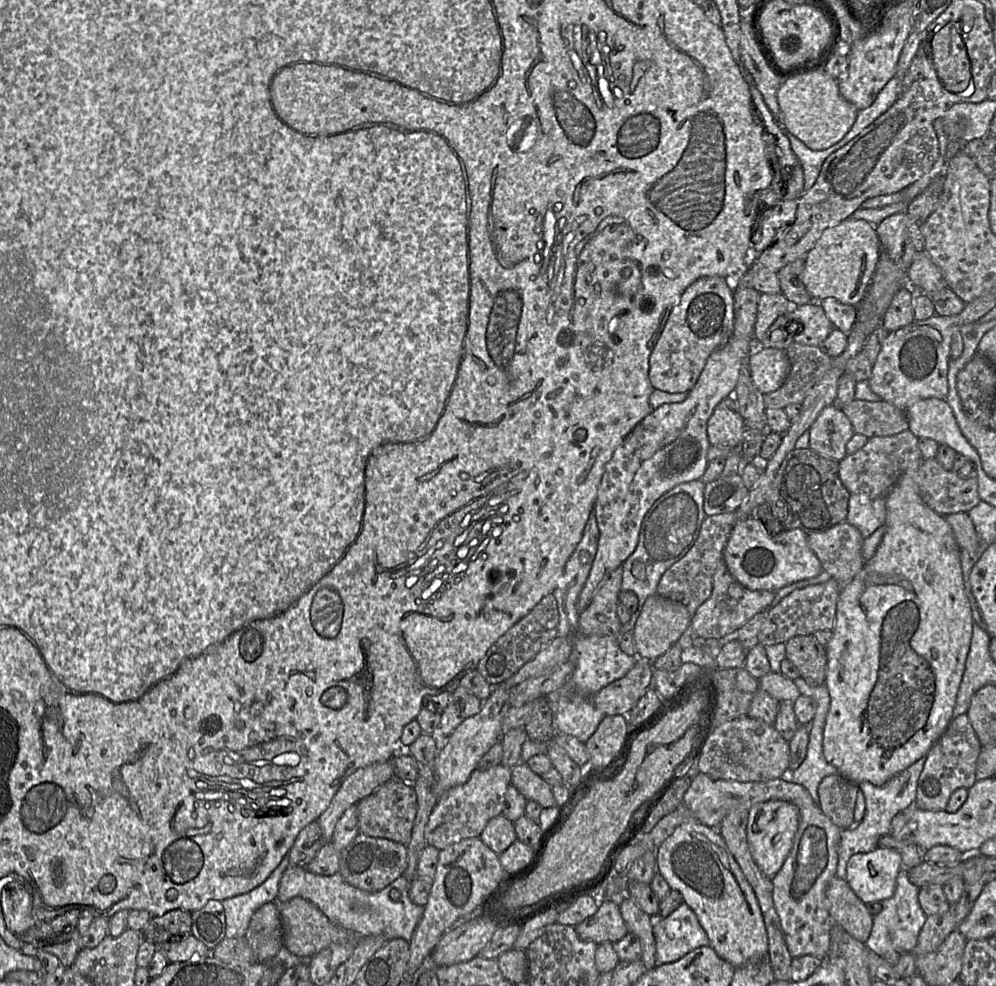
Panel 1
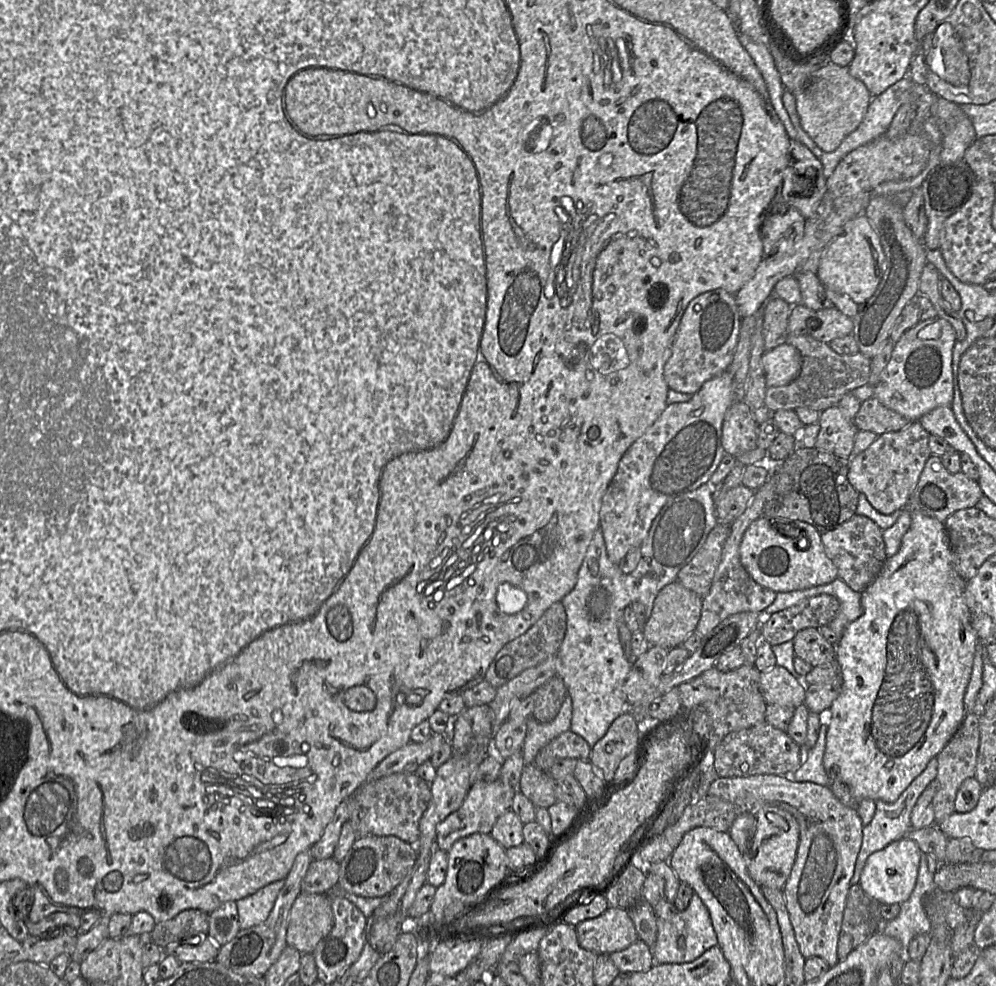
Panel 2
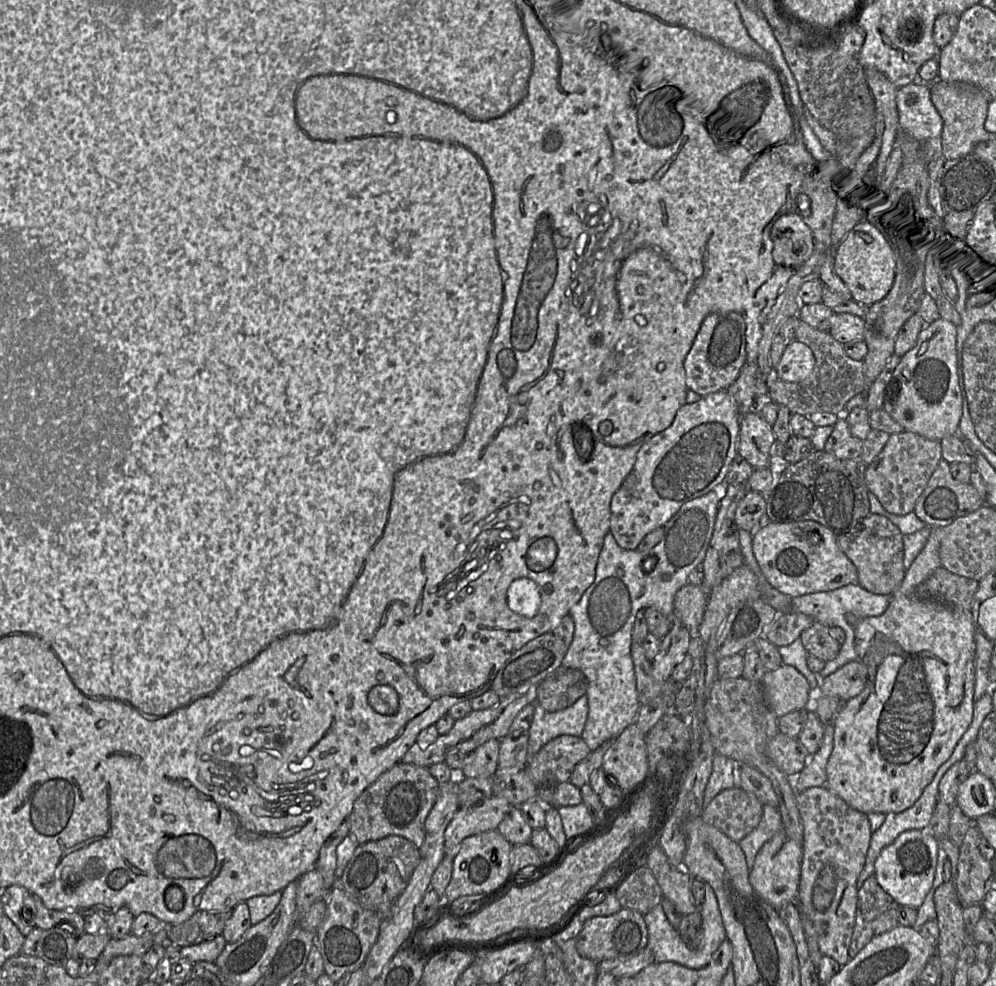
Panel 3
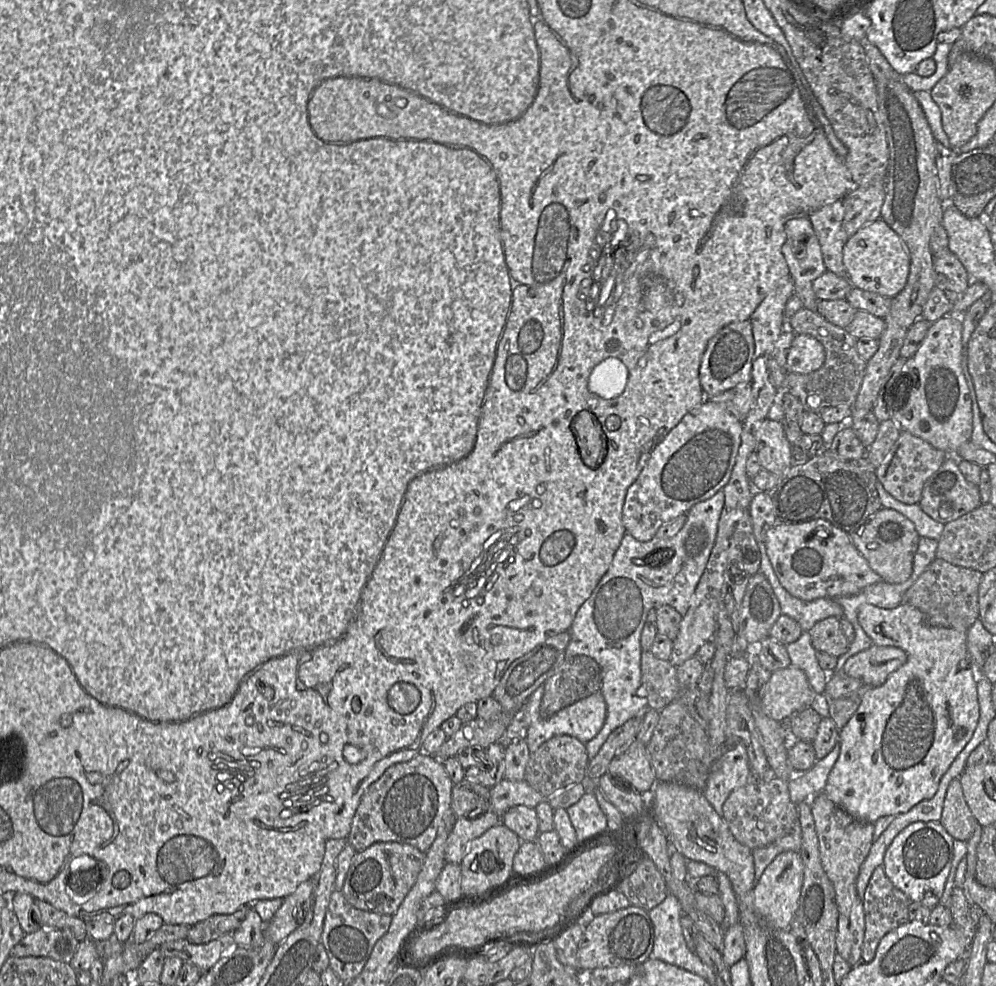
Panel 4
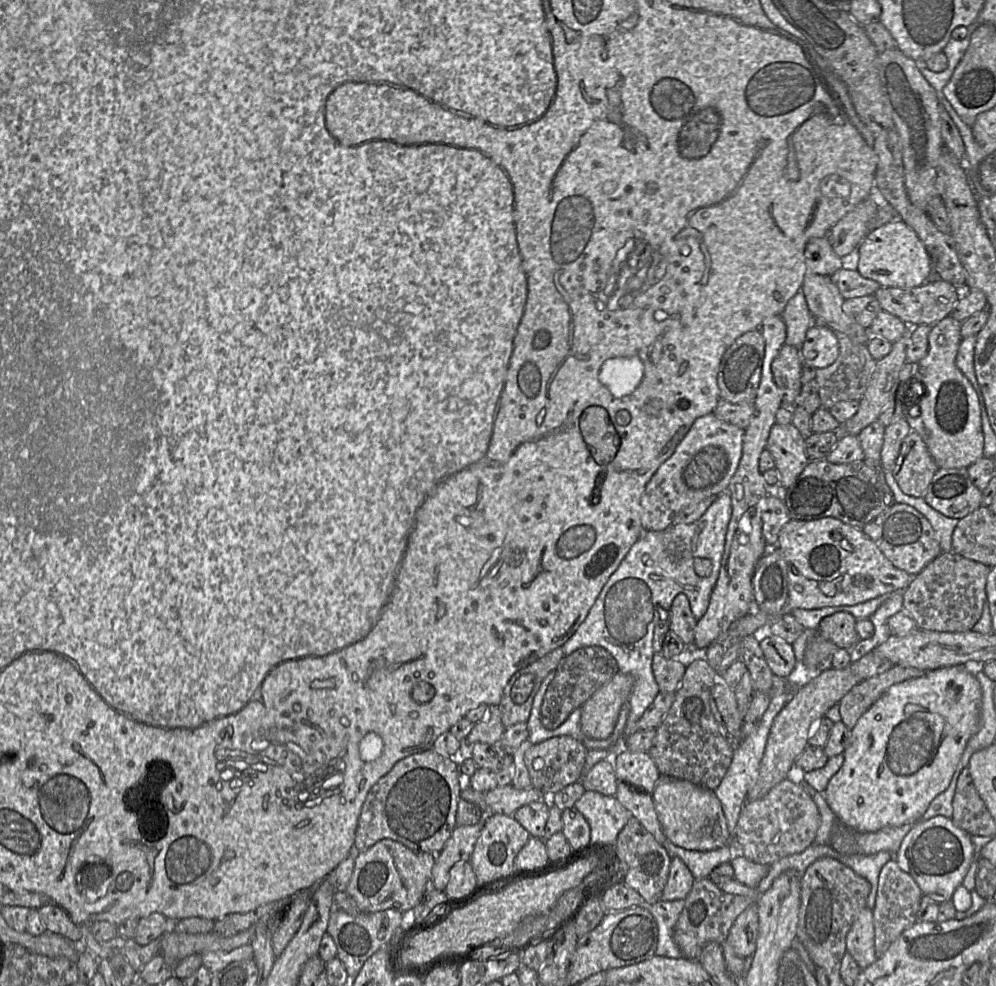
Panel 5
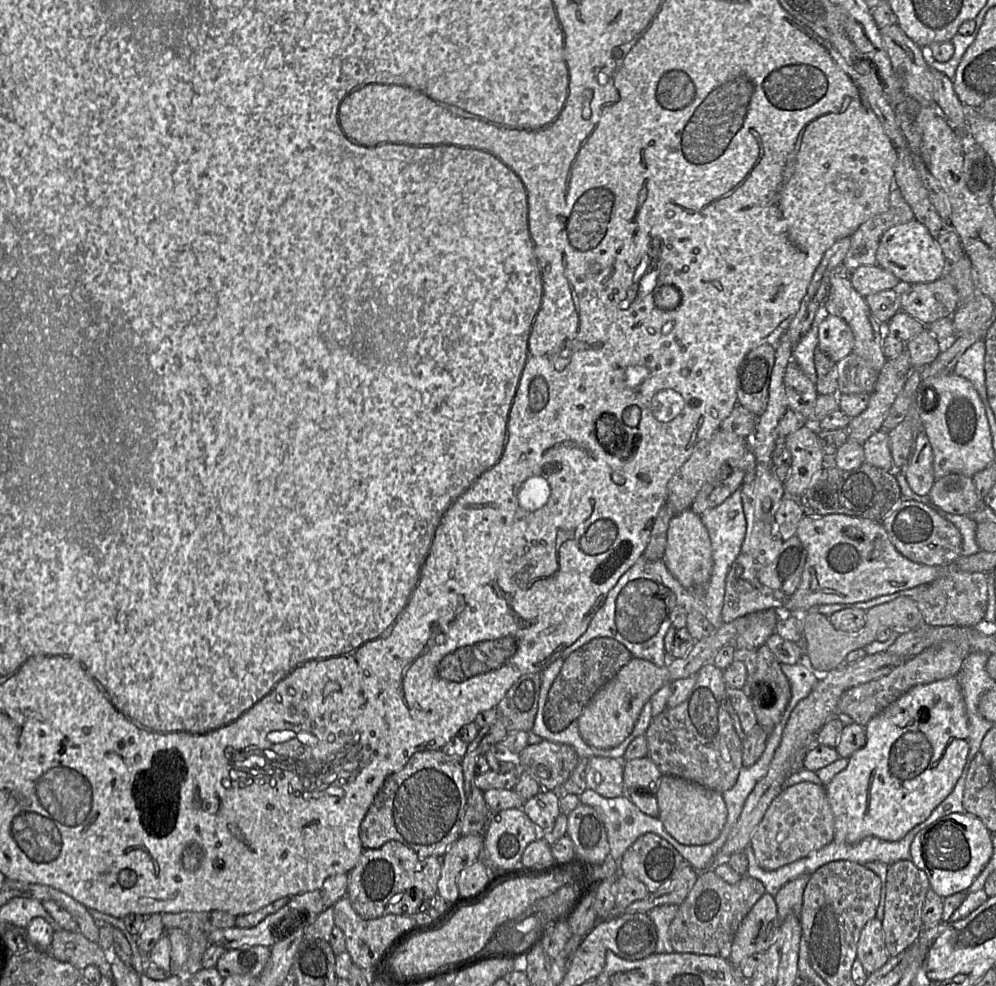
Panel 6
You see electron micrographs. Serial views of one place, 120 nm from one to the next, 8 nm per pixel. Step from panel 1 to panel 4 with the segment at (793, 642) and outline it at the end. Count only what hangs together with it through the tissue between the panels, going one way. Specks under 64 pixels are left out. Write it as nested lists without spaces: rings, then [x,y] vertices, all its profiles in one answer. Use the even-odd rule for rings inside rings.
[[[836,616],[818,621],[808,632],[817,652],[839,658],[849,649],[850,643],[841,629],[840,618]]]

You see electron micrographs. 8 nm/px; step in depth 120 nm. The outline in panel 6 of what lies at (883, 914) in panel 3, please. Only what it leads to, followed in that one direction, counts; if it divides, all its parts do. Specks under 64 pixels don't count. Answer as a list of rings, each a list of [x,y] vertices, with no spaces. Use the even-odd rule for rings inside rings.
[[[911,860],[897,861],[888,866],[884,917],[881,923],[886,950],[890,957],[899,955],[907,949],[925,928],[922,920],[922,908],[929,889],[930,883],[927,875]]]

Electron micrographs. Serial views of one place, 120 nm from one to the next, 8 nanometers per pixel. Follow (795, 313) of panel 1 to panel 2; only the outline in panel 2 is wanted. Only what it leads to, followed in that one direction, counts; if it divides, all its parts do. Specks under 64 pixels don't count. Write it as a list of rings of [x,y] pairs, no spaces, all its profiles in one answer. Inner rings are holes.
[[[835,307],[817,310],[815,318],[820,320],[820,327],[807,335],[818,341],[829,343],[835,338],[852,334],[853,318],[846,316]]]

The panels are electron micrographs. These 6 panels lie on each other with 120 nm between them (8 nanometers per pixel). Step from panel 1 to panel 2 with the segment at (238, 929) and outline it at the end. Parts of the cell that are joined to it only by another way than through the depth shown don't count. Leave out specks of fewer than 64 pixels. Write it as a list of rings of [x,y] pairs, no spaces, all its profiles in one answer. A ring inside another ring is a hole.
[[[285,880],[272,882],[236,901],[240,929],[259,925],[267,919],[284,884]]]

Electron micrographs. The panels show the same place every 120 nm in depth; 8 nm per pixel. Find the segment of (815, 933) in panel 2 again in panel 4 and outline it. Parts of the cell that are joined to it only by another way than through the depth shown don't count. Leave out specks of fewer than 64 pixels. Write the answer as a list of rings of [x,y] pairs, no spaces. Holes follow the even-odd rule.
[[[824,793],[810,799],[810,810],[817,834],[822,867],[832,882],[839,911],[836,935],[837,955],[852,967],[862,962],[862,946],[865,936],[865,912],[857,890],[857,877],[874,840],[872,823],[863,822],[849,815]]]

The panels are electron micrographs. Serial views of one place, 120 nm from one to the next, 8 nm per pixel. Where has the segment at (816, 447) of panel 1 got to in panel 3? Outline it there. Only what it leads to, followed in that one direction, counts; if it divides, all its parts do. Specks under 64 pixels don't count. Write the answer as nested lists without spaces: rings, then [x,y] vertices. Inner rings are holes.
[[[840,415],[825,443],[824,451],[840,459],[859,459],[862,447],[863,441],[851,433],[844,415]]]

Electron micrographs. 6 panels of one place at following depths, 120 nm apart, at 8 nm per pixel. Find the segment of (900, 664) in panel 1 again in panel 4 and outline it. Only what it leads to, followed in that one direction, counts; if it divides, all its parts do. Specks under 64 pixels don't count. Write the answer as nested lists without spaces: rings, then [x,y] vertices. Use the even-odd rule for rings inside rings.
[[[901,603],[893,609],[883,609],[873,605],[864,604],[858,610],[858,622],[868,637],[872,640],[873,645],[898,647],[904,650],[907,654],[906,663],[891,673],[881,686],[867,689],[867,692],[863,696],[854,715],[850,718],[848,723],[840,729],[839,756],[829,773],[825,787],[825,794],[837,806],[842,808],[855,819],[873,824],[880,817],[906,813],[912,807],[921,801],[931,798],[936,793],[942,776],[971,739],[977,727],[980,711],[977,681],[975,680],[971,668],[966,632],[951,628],[931,626],[925,622],[924,616],[920,610],[907,603]]]

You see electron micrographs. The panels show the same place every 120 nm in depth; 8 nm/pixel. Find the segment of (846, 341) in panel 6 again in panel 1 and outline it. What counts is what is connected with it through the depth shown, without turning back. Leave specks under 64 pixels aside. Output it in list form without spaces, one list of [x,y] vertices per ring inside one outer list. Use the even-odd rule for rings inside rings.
[[[772,347],[755,348],[749,355],[748,366],[753,383],[764,395],[778,389],[790,370],[785,351]]]

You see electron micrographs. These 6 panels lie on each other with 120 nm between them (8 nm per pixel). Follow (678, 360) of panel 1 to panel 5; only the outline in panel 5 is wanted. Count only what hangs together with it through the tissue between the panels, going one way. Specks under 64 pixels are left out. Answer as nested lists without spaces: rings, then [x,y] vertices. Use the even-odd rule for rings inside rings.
[[[760,330],[738,337],[723,354],[717,375],[720,397],[731,403],[754,402],[760,384],[765,355],[765,340]]]

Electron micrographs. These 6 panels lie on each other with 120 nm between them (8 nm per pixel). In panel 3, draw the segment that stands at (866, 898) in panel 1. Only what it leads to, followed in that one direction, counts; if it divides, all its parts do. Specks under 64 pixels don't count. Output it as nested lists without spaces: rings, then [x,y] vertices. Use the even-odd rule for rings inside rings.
[[[908,830],[885,847],[875,861],[879,885],[899,904],[918,909],[930,891],[938,862],[938,838],[929,830]]]

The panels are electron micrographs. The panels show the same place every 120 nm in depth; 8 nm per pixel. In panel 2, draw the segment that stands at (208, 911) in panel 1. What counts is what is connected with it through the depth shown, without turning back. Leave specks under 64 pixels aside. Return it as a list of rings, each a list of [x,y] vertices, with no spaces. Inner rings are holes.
[[[227,901],[209,913],[209,929],[207,935],[222,946],[231,941],[240,931],[236,901]]]

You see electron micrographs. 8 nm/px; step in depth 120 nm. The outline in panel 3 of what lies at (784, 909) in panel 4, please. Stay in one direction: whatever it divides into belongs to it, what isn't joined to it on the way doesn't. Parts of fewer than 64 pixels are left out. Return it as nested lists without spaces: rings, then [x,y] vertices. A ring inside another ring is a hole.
[[[781,829],[758,851],[749,873],[750,884],[763,900],[778,910],[796,901],[802,858],[802,844],[789,838]]]

